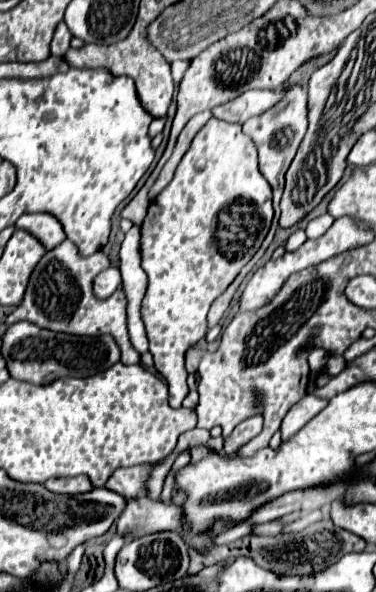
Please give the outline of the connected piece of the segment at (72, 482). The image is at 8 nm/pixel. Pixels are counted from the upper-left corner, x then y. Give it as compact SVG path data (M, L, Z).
M80 475L80 477L68 477L68 479L48 479L44 485L46 485L48 491L68 493L68 495L84 493L84 491L92 489L92 483L84 475Z

